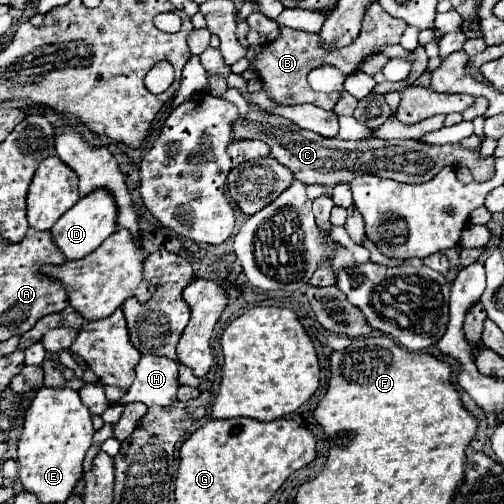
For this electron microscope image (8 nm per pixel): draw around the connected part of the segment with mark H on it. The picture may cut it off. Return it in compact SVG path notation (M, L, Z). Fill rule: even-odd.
M142 355L136 365L136 381L124 395L124 405L140 401L148 407L170 405L178 391L178 363L166 357Z

